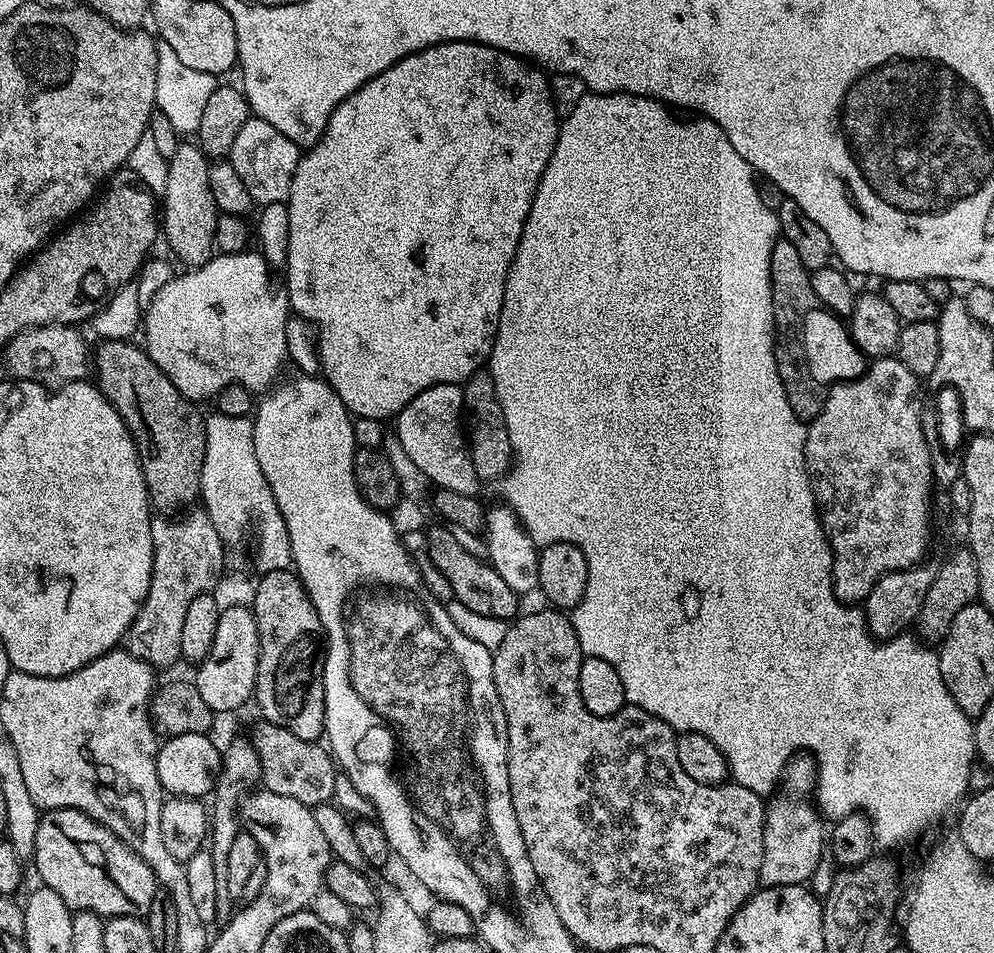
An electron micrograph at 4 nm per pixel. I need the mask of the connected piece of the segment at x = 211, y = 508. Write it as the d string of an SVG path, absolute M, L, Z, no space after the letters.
M211 413L204 423L206 454L203 455L200 475L200 502L219 537L225 545L240 543L250 525L258 524L256 530L256 564L261 573L287 571L293 560L290 550L289 531L285 519L274 501L273 491L266 482L254 450L253 419Z

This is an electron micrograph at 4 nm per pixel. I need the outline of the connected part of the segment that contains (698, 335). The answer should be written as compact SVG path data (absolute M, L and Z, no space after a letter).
M588 92L588 93L587 93L587 94L586 94L586 95L585 95L585 96L584 96L584 97L583 97L583 98L582 98L582 102L578 102L578 106L574 106L574 110L573 110L573 111L572 111L572 113L570 113L570 114L569 114L569 115L568 115L568 116L566 116L566 117L563 117L563 119L561 119L561 120L560 120L560 133L559 133L559 134L558 134L558 138L557 138L557 139L556 139L556 145L555 145L555 146L554 146L554 154L550 154L550 162L546 162L546 170L545 170L545 171L544 171L544 178L543 178L543 181L542 181L542 191L540 191L540 190L537 190L537 191L536 191L536 193L535 193L535 194L534 194L534 198L533 198L533 199L532 199L532 207L533 207L533 209L534 209L534 212L535 212L535 214L533 214L533 215L531 215L531 216L528 216L528 217L527 217L527 218L526 218L526 222L525 222L525 223L524 223L524 229L523 229L523 230L522 230L522 238L521 238L521 239L520 239L520 241L519 241L519 242L518 242L518 250L517 250L517 251L516 251L516 253L515 253L515 254L514 254L514 258L513 258L513 259L512 259L512 265L511 265L511 266L510 266L510 270L509 270L509 271L508 271L508 277L507 277L507 278L506 278L506 290L505 290L505 291L504 291L504 301L503 301L503 302L502 302L502 310L501 310L501 311L500 311L500 321L499 321L499 322L498 322L498 330L497 330L497 331L496 331L496 336L495 336L495 337L494 337L494 346L493 346L493 347L492 347L492 354L491 354L491 356L489 356L489 357L488 357L488 362L487 362L487 365L486 365L486 368L487 368L487 371L489 371L489 372L491 372L491 373L492 373L492 377L493 377L493 378L494 378L494 390L495 390L495 391L496 391L496 393L497 393L497 394L498 394L498 402L499 402L499 403L500 403L500 405L501 405L501 406L502 406L502 414L503 414L503 415L504 415L504 417L505 417L505 418L506 418L506 430L507 430L507 431L508 431L508 433L509 433L509 434L510 434L510 446L511 446L511 447L512 447L512 459L513 459L513 461L514 461L514 463L513 463L513 465L512 465L512 467L511 467L511 468L509 468L509 469L508 469L508 471L507 471L507 472L505 472L505 473L504 473L504 475L503 475L503 477L502 477L502 479L501 479L501 480L500 480L500 481L499 481L499 484L498 484L498 487L500 487L500 492L501 492L501 494L502 494L502 495L504 495L504 498L502 498L502 500L503 500L503 503L504 503L504 504L505 504L505 505L508 505L508 506L509 506L509 507L510 507L510 508L511 508L511 509L512 509L512 511L514 511L514 512L515 512L515 513L516 513L516 514L517 514L517 516L518 516L518 517L519 517L519 520L520 520L520 523L522 523L522 524L523 524L523 525L525 525L525 526L530 526L530 533L531 533L531 536L532 536L532 540L533 540L533 542L534 542L534 543L535 543L535 544L536 544L536 545L537 545L537 546L543 546L543 545L545 545L545 544L557 544L557 543L558 543L558 542L566 542L566 543L567 543L567 544L573 544L573 545L574 545L574 546L578 546L578 547L579 547L579 548L581 548L581 550L583 550L583 551L584 551L584 552L587 552L587 553L588 553L588 581L587 581L587 582L586 582L586 594L585 594L585 595L584 595L584 597L583 597L583 598L582 598L582 602L581 602L581 603L580 603L580 604L578 604L578 605L576 605L576 607L575 607L575 608L573 608L573 609L571 609L571 612L570 612L570 619L571 619L571 622L572 622L572 625L573 625L573 626L574 626L574 630L575 630L575 631L576 631L576 637L577 637L577 638L578 638L578 642L579 642L579 643L580 643L580 650L581 650L581 653L583 653L583 655L584 655L584 656L593 656L593 657L594 657L594 658L602 658L602 659L603 659L603 660L605 660L605 661L606 661L606 662L610 662L610 666L614 666L614 670L618 670L618 678L622 678L622 690L623 690L623 691L624 691L624 698L625 698L625 701L627 701L627 703L628 703L628 704L629 704L629 705L631 705L631 707L634 707L634 708L641 708L641 709L642 709L642 710L646 710L646 711L647 711L647 712L649 712L649 713L650 713L650 714L654 714L654 715L655 715L655 716L657 716L657 717L658 717L658 718L662 718L662 722L666 722L666 723L667 723L667 724L669 724L669 726L670 726L670 727L671 727L671 728L672 728L672 729L673 729L673 730L675 730L675 731L676 731L676 732L677 732L677 733L681 733L681 732L697 732L697 733L698 733L698 734L706 734L706 738L710 738L710 742L714 742L714 746L718 746L718 750L722 750L722 754L723 754L723 755L724 755L724 757L725 757L725 758L726 758L726 762L727 762L727 763L728 763L728 771L729 771L729 773L730 773L730 776L731 776L731 779L732 779L732 780L733 780L733 781L735 781L735 783L737 783L737 784L741 784L741 785L742 785L742 786L746 786L746 787L747 787L747 788L749 788L749 789L750 789L750 790L754 790L754 791L755 791L755 792L758 792L758 793L761 793L761 794L768 794L768 793L771 793L771 792L772 792L772 791L773 791L773 789L772 789L772 790L771 790L771 788L772 788L772 787L774 787L774 786L775 786L775 784L776 784L776 783L778 783L778 782L779 782L779 780L780 780L780 783L781 783L781 780L782 780L782 777L783 777L783 776L784 776L784 775L785 775L785 772L786 772L786 769L787 769L787 766L788 766L788 761L789 761L789 760L791 760L791 759L792 759L792 757L793 757L793 756L795 756L795 755L797 755L797 754L800 754L800 753L804 753L804 754L811 754L811 755L812 755L812 756L813 756L813 757L814 757L814 759L815 759L815 762L816 762L816 767L817 767L817 769L816 769L816 787L815 787L815 789L814 789L814 800L815 800L815 803L816 803L816 804L817 804L817 805L818 805L818 808L819 808L819 811L820 811L820 812L821 812L821 813L823 813L823 815L824 815L824 816L825 816L825 817L827 817L827 819L828 819L828 820L829 820L829 821L832 821L832 822L835 822L835 821L838 821L838 820L841 820L841 818L842 818L842 817L844 817L844 816L845 816L845 815L846 815L846 814L850 814L850 813L851 813L851 812L862 812L862 813L864 813L864 815L865 815L865 816L867 816L867 817L868 817L868 819L869 819L869 820L871 820L871 821L872 821L872 832L873 832L873 833L874 833L874 834L875 834L875 836L876 836L876 844L877 844L877 845L879 845L879 847L881 847L881 846L882 846L882 847L884 847L884 848L896 848L896 847L898 847L898 846L899 846L899 844L904 844L904 843L906 843L906 842L907 842L907 840L912 840L912 839L914 839L914 838L915 838L915 836L916 836L916 835L918 835L918 834L919 834L919 832L924 832L924 831L926 831L926 830L927 830L927 828L928 828L928 827L930 827L930 826L931 826L931 824L936 824L936 823L938 823L938 822L939 822L939 820L940 820L940 815L942 815L942 814L943 814L943 812L948 812L948 811L950 811L950 810L951 810L951 808L952 808L952 807L954 807L954 806L955 806L955 804L956 804L956 803L958 803L958 804L957 804L957 805L959 805L959 804L960 804L960 803L961 803L961 800L960 800L960 795L962 795L962 794L963 794L963 792L964 792L964 791L966 791L966 790L967 790L967 791L969 791L969 788L970 788L970 781L971 781L971 778L972 778L972 774L973 774L973 771L974 771L974 763L973 763L973 764L972 764L972 760L973 760L973 761L975 761L975 760L976 760L976 759L977 759L977 755L976 755L976 733L975 733L975 731L974 731L974 724L973 724L973 721L972 721L972 720L971 720L971 719L970 719L970 717L969 717L969 716L968 716L968 715L966 715L966 714L965 714L965 712L963 712L963 711L962 711L962 710L961 710L961 709L960 709L960 707L959 707L959 706L958 706L958 702L954 702L954 698L953 698L953 697L952 697L952 695L951 695L951 694L950 694L950 690L946 690L946 682L945 682L945 681L944 681L944 679L943 679L943 678L942 678L942 670L941 670L941 669L940 669L940 658L939 658L939 655L938 655L938 652L937 652L937 649L936 649L936 648L935 648L935 647L932 647L932 646L925 646L925 645L924 645L924 644L923 644L923 643L921 643L921 641L920 641L920 640L919 640L919 639L917 639L917 637L916 637L916 636L915 636L915 635L912 635L912 634L901 634L901 635L898 635L898 636L891 636L891 638L889 638L889 640L879 640L879 639L876 639L876 638L874 638L874 637L873 637L873 635L872 635L872 633L871 633L871 632L869 632L869 630L868 630L868 619L866 619L866 618L865 618L865 617L864 617L864 613L863 613L863 611L861 611L861 609L860 609L860 608L859 608L859 607L856 607L856 606L853 606L853 605L851 605L851 604L845 604L845 603L844 603L844 601L842 601L842 600L840 600L840 599L839 599L839 598L837 598L837 596L836 596L836 595L835 595L835 594L834 594L834 586L833 586L833 585L832 585L832 561L833 561L833 559L832 559L832 548L831 548L831 546L830 546L830 545L829 545L829 544L828 544L828 535L827 535L827 534L826 534L826 533L825 533L825 532L824 532L824 528L823 528L823 526L821 526L821 525L820 525L820 509L819 509L819 508L817 508L817 506L816 506L816 495L815 495L815 494L814 494L814 490L813 490L813 489L812 489L812 481L811 481L811 480L809 480L809 479L808 479L808 467L807 467L807 466L806 466L806 458L805 458L805 457L804 457L804 447L805 447L805 446L806 446L806 434L807 434L807 433L808 433L808 430L807 430L807 427L806 427L806 424L805 424L805 421L804 421L804 420L803 420L803 419L801 419L801 417L798 417L798 416L796 416L796 414L795 414L795 412L794 412L794 410L790 410L790 402L789 402L789 401L788 401L788 399L787 399L787 398L786 398L786 390L785 390L785 389L784 389L784 387L783 387L783 386L782 386L782 378L781 378L781 377L780 377L780 375L779 375L779 374L778 374L778 366L777 366L777 365L776 365L776 346L775 346L775 343L774 343L774 325L773 325L773 322L772 322L772 287L771 287L771 286L770 286L770 254L771 254L771 253L772 253L772 251L773 251L773 250L774 250L774 246L775 246L775 245L776 245L776 242L777 242L777 239L778 239L778 237L779 237L779 236L780 236L780 217L779 217L779 215L777 215L777 213L776 213L776 212L775 212L775 211L774 211L774 208L773 208L773 205L772 205L772 208L771 208L771 206L770 206L770 205L768 205L768 204L767 204L767 202L766 202L766 201L764 201L764 200L763 200L763 198L762 198L762 197L760 197L760 192L759 192L759 190L758 190L758 189L756 189L756 180L757 180L757 177L756 177L756 176L755 176L755 175L754 175L754 170L753 170L753 169L752 169L752 167L750 167L750 165L748 165L748 163L747 163L747 162L746 162L746 158L742 158L742 154L738 154L738 150L734 150L734 146L730 146L730 138L726 138L726 134L725 134L725 133L724 133L724 131L723 131L723 130L722 130L722 129L720 129L720 128L719 128L719 126L718 126L718 125L716 125L716 124L715 124L715 123L714 123L714 121L712 121L712 120L705 120L705 119L703 119L703 118L688 118L688 119L692 119L692 120L683 120L683 118L682 118L682 117L680 117L680 116L683 116L683 115L680 115L680 114L677 114L677 113L676 113L676 112L675 112L675 111L673 111L673 109L672 109L672 108L671 108L671 107L669 107L669 105L666 105L666 104L662 104L662 103L660 103L660 101L659 101L659 100L651 100L651 98L649 98L649 96L632 96L632 95L631 95L631 94L629 94L629 93L628 93L628 92Z

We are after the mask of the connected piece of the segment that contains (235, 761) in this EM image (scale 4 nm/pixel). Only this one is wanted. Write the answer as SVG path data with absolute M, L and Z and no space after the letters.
M247 739L232 740L222 752L220 774L216 777L214 795L210 803L210 851L214 858L214 882L218 885L218 910L216 920L227 922L231 920L234 911L234 902L230 898L230 890L226 890L226 858L230 854L230 846L234 838L242 831L239 810L245 796L249 795L261 783L260 759L256 750Z

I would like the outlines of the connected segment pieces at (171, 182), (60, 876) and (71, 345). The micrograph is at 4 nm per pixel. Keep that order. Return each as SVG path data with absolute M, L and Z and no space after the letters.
M199 143L180 144L170 152L169 173L166 181L166 192L162 197L162 236L168 239L168 248L184 263L185 269L201 268L212 259L216 247L214 230L218 209L214 194L210 194L210 174L208 173L209 157Z
M50 808L41 815L31 863L36 864L39 883L54 890L73 913L144 918L158 894L154 870L142 862L140 855L77 808Z
M43 324L40 328L27 328L3 349L8 368L12 371L9 373L17 380L32 380L48 390L87 381L90 376L90 344L88 348L80 331L79 327L71 324Z

